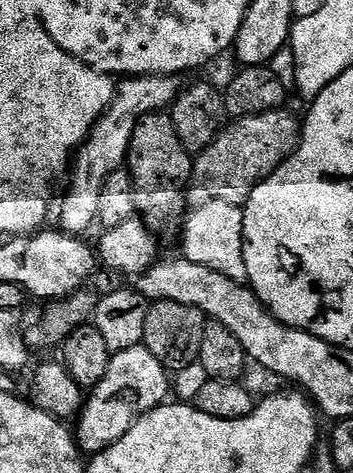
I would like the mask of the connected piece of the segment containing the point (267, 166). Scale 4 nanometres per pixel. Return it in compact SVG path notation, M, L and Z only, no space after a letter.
M286 108L273 110L229 123L217 140L195 157L193 176L188 183L187 203L195 207L212 200L224 200L225 203L243 207L258 183L286 162L298 146L301 123L288 111Z

